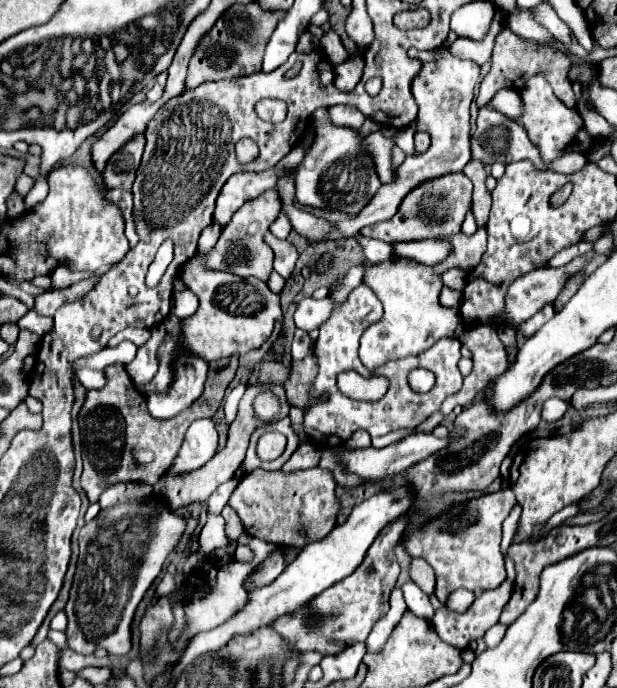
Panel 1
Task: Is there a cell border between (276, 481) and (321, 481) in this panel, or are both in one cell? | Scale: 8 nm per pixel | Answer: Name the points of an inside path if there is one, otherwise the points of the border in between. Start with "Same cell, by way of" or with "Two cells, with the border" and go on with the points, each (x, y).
Same cell, by way of (297, 486)

